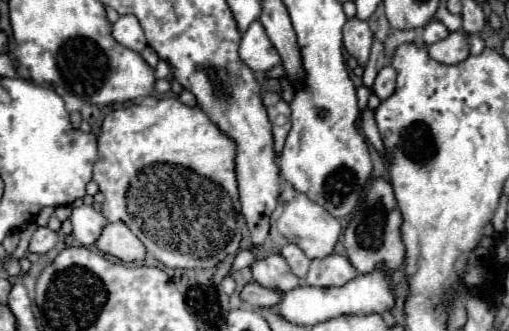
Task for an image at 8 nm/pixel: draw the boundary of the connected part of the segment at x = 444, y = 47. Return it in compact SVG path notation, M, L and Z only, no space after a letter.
M463 31L451 33L447 39L441 39L427 47L427 53L431 59L443 63L443 65L455 65L469 57L469 45L463 35Z

